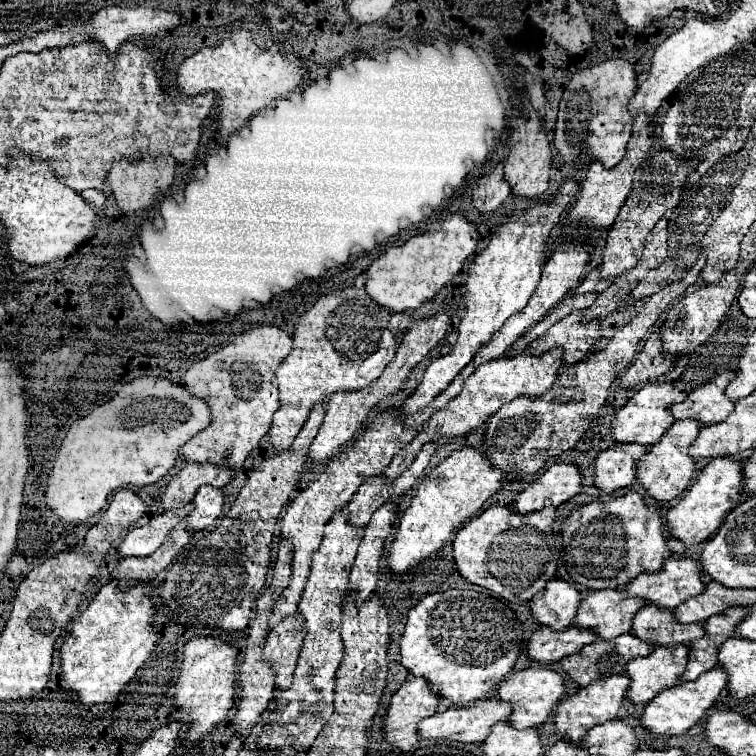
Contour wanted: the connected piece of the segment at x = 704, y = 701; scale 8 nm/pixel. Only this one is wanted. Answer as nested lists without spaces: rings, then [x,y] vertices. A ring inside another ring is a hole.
[[[721,666],[711,668],[709,672],[701,674],[693,682],[681,682],[681,684],[677,684],[673,688],[667,688],[667,690],[659,692],[645,706],[645,710],[641,714],[641,726],[649,728],[651,732],[661,734],[661,736],[679,736],[679,734],[685,734],[715,704],[715,700],[719,698],[723,688],[727,688],[727,672]]]

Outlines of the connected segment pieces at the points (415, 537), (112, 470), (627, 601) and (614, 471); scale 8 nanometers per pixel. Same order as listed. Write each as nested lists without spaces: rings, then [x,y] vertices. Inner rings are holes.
[[[473,448],[455,450],[437,468],[433,468],[419,484],[409,508],[403,512],[397,534],[389,543],[387,564],[393,576],[405,576],[411,568],[419,566],[425,558],[439,552],[453,532],[459,530],[471,516],[475,516],[483,502],[501,488],[505,474],[489,466],[483,454]]]
[[[135,378],[123,384],[121,392],[117,392],[109,402],[97,406],[91,414],[77,418],[71,424],[57,452],[55,464],[47,476],[47,506],[57,514],[57,518],[65,522],[85,522],[105,506],[109,494],[113,494],[115,490],[159,482],[177,462],[179,448],[191,436],[201,432],[209,422],[211,412],[207,404],[201,398],[185,392],[181,384],[165,378]]]
[[[621,588],[593,590],[585,594],[575,616],[575,626],[593,628],[601,638],[613,640],[631,630],[633,616],[645,604],[647,600],[621,596]]]
[[[629,442],[601,452],[595,460],[595,486],[605,494],[631,486],[637,480],[637,460],[641,460],[645,450],[649,446]]]

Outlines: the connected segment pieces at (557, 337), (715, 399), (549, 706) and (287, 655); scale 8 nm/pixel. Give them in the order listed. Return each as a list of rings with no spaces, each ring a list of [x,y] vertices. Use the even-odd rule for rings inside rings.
[[[577,310],[565,318],[561,318],[555,326],[551,326],[543,336],[535,338],[529,344],[529,354],[543,354],[553,348],[563,348],[563,362],[575,364],[585,358],[585,354],[593,348],[595,340],[601,338],[599,320],[591,320],[581,324],[583,314]]]
[[[735,368],[733,372],[723,372],[723,374],[715,376],[713,380],[705,382],[703,386],[699,386],[697,390],[687,392],[687,398],[685,398],[684,402],[671,406],[673,416],[675,416],[677,420],[693,418],[693,420],[699,420],[699,422],[705,424],[705,426],[707,426],[707,424],[715,424],[715,422],[723,422],[723,420],[733,412],[733,408],[735,408],[735,402],[725,396],[725,390],[727,390],[729,382],[735,378],[735,372],[737,372],[737,368]]]
[[[525,668],[521,672],[515,672],[511,678],[503,680],[499,684],[497,698],[507,700],[507,702],[511,702],[515,706],[509,720],[511,720],[511,724],[515,728],[525,730],[525,728],[535,728],[535,726],[547,722],[551,718],[551,714],[555,712],[557,704],[561,702],[561,698],[565,696],[565,692],[567,692],[565,680],[555,670],[549,670],[549,668]]]
[[[299,614],[285,618],[277,624],[263,648],[263,660],[275,674],[275,692],[281,692],[291,686],[293,670],[303,642],[303,618]]]

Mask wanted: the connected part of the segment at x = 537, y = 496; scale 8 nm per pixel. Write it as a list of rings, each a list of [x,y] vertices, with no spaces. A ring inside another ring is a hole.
[[[553,464],[517,496],[515,510],[519,514],[529,514],[535,510],[543,510],[547,502],[559,506],[567,502],[573,494],[579,494],[583,490],[581,482],[581,470],[575,464]]]

